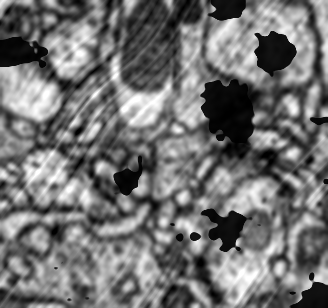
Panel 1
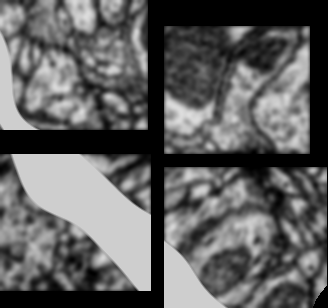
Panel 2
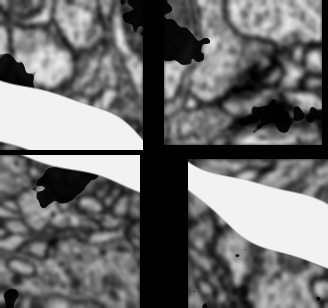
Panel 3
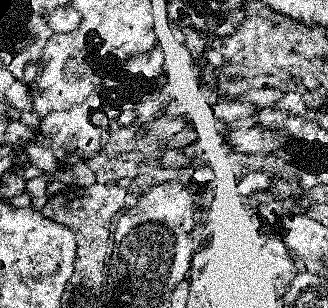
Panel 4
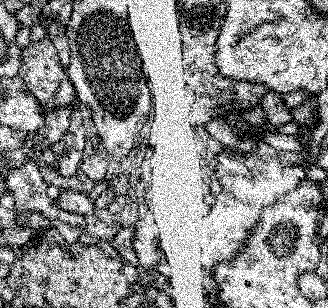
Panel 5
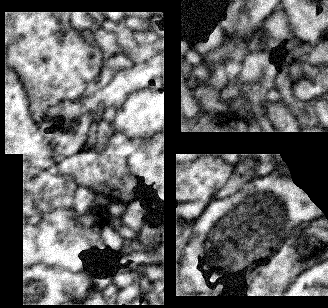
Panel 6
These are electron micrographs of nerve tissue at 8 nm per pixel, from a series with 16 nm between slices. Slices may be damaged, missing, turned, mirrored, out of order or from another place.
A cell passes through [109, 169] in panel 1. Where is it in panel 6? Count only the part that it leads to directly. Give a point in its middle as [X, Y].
[279, 116]

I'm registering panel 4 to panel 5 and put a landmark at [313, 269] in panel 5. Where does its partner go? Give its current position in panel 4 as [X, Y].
[55, 36]

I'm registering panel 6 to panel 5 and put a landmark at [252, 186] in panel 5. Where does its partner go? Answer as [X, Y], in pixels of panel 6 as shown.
[53, 242]

